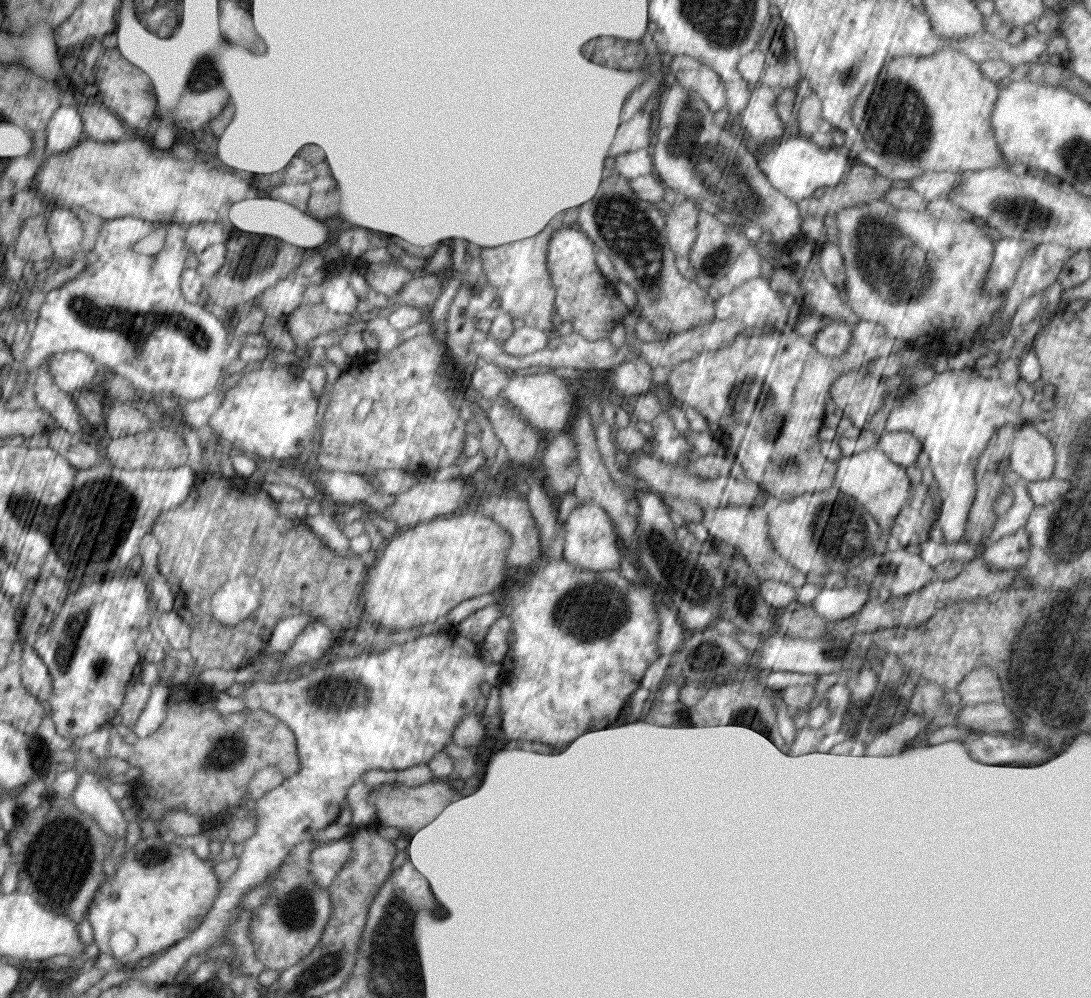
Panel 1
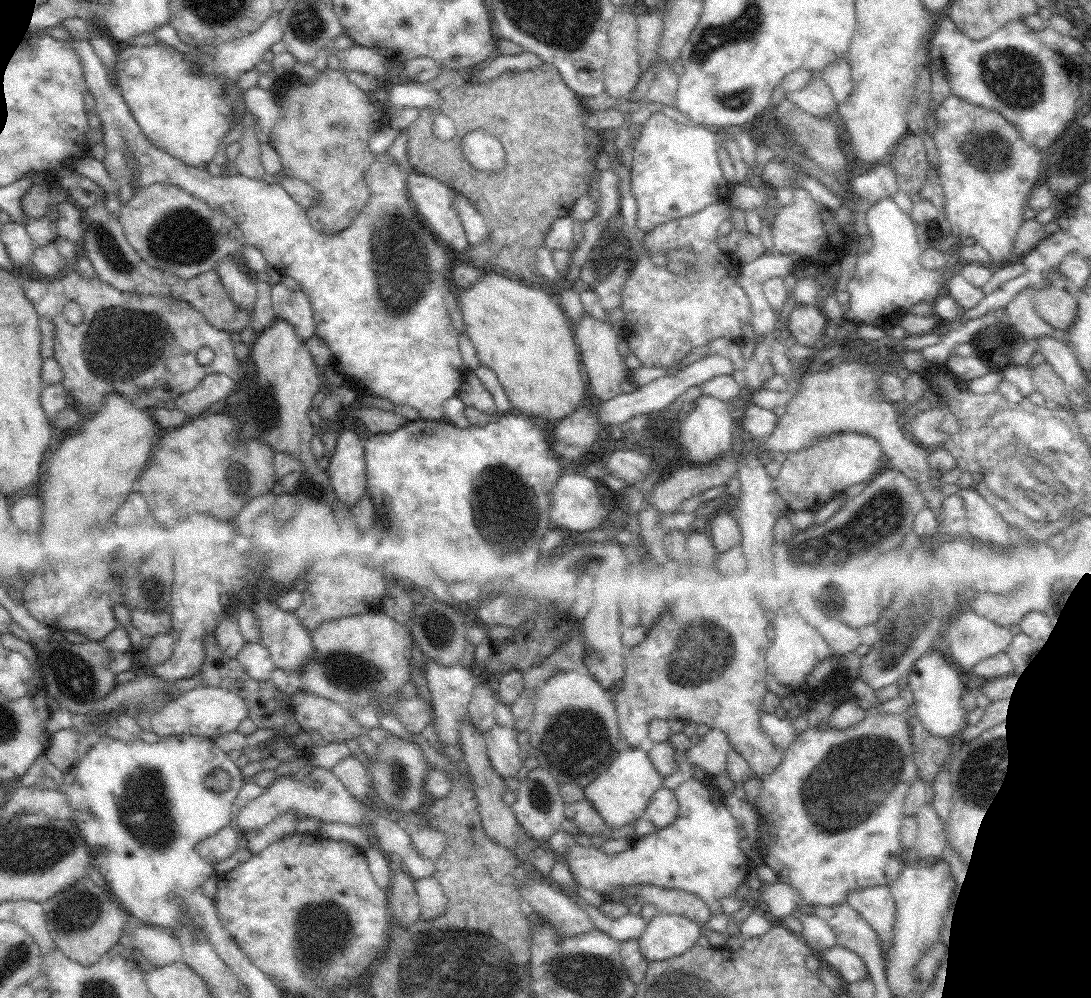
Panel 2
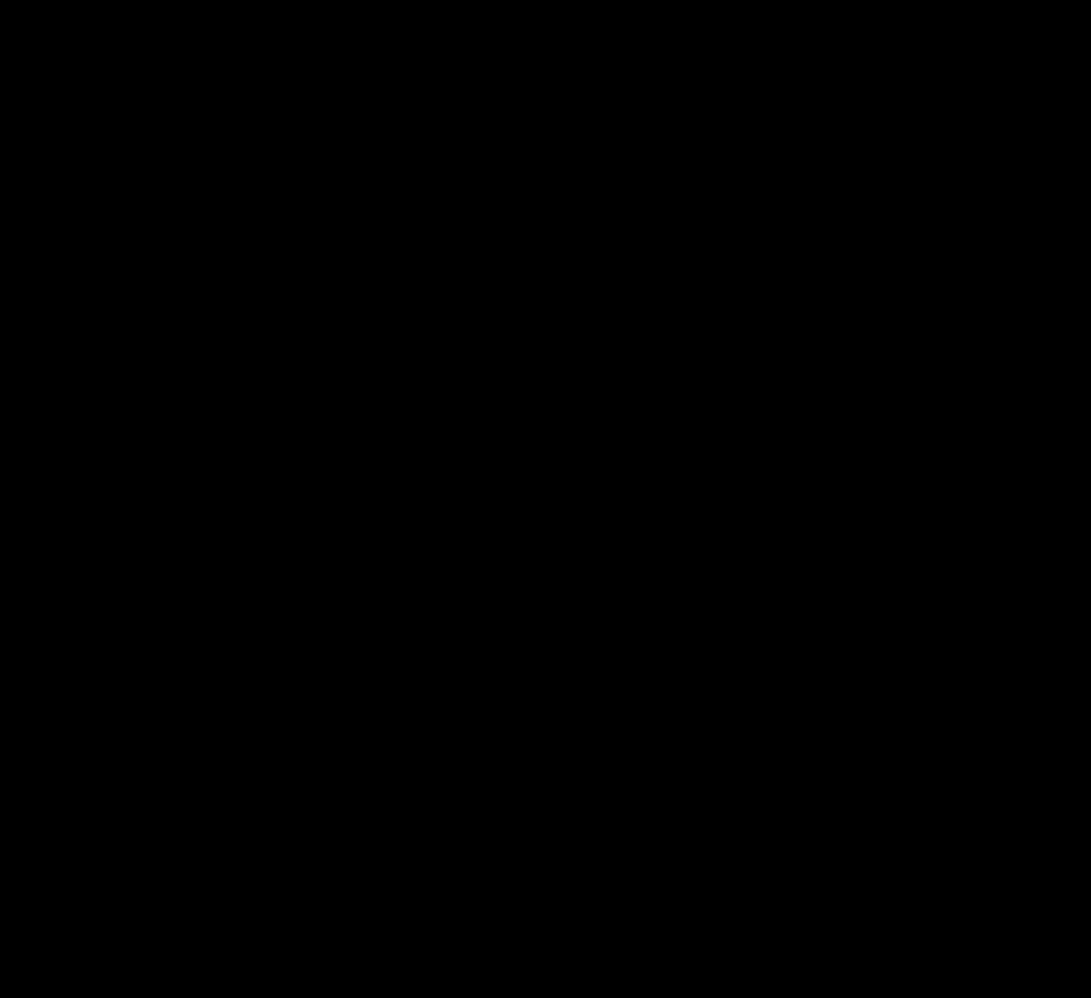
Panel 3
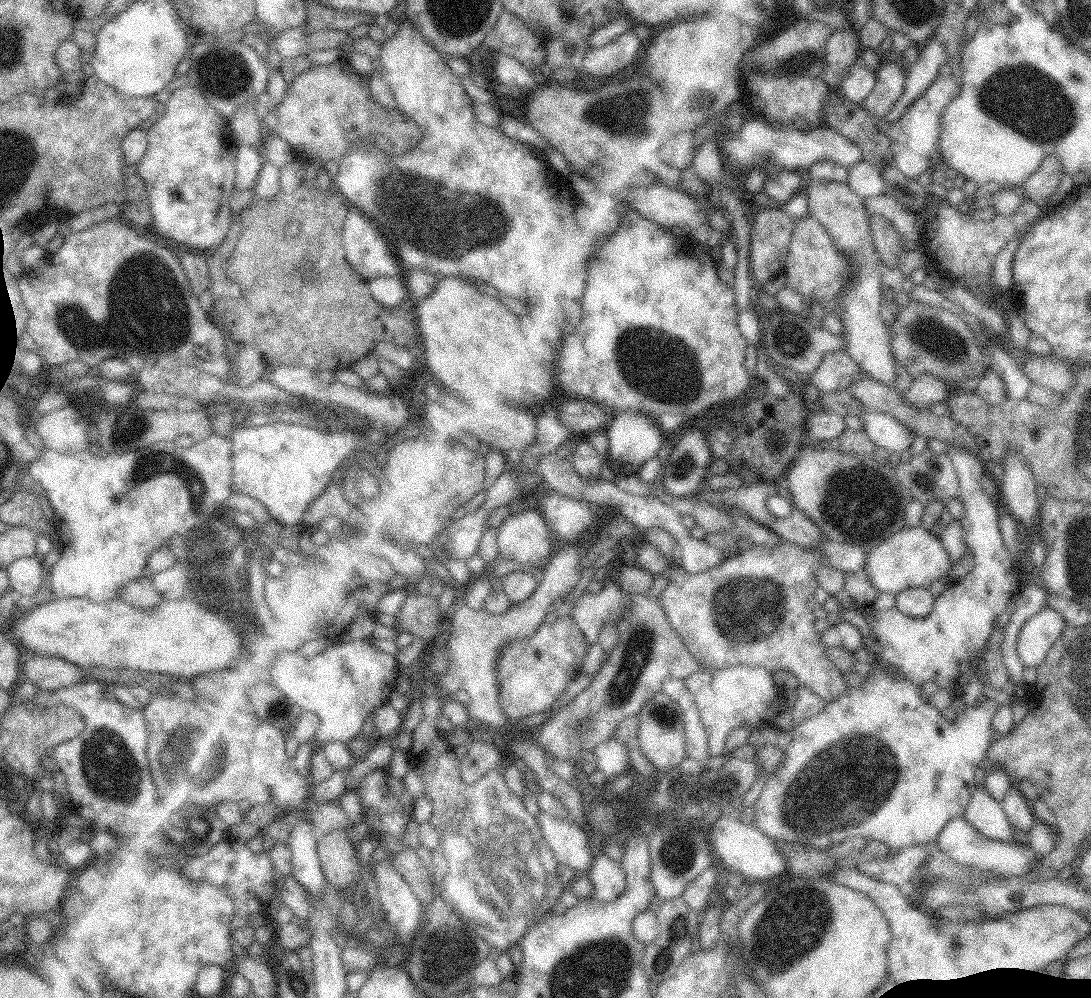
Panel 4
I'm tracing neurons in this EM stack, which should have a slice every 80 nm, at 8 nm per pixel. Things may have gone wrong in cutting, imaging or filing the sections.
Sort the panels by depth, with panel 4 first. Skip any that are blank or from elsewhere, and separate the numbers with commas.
4, 2, 1

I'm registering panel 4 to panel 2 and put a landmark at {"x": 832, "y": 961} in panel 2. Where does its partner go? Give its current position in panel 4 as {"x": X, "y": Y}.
{"x": 1021, "y": 805}

